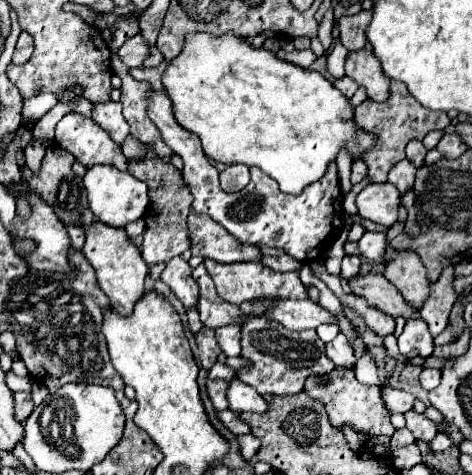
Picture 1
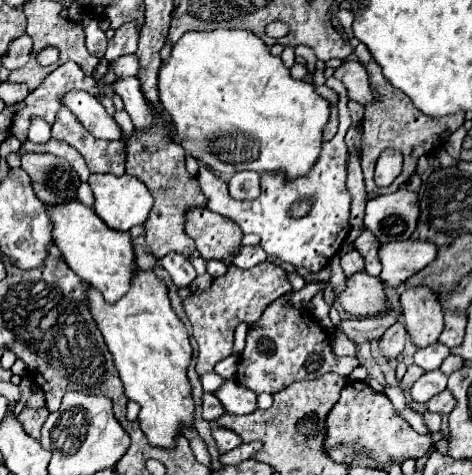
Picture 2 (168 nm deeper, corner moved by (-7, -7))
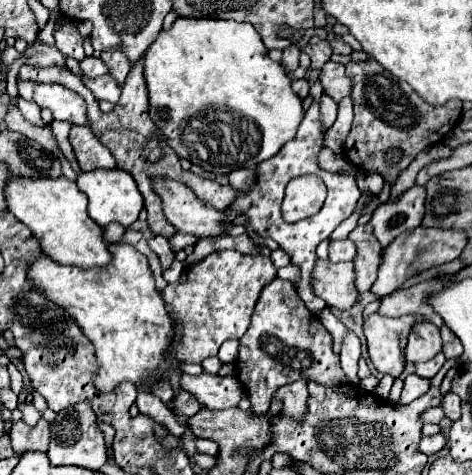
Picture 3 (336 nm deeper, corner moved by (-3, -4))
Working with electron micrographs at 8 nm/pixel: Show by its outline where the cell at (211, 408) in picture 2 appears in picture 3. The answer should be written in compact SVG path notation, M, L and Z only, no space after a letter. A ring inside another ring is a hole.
M180 391L176 395L176 399L172 401L172 407L174 407L176 415L182 415L182 417L192 417L200 409L204 409L204 405L200 405L200 401L196 401L196 397L188 397L188 393L184 393L184 391Z

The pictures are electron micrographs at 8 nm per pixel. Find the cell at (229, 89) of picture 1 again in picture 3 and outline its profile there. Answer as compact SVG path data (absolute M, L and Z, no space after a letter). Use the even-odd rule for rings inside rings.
M186 17L176 19L172 29L170 31L160 31L158 39L148 47L146 57L144 57L144 77L146 77L146 85L148 85L148 97L150 97L150 117L156 123L156 127L160 127L164 131L164 135L168 137L170 147L178 153L178 157L184 157L184 159L192 161L194 165L200 165L202 169L206 169L210 173L228 175L228 173L232 173L240 167L254 169L258 163L272 159L288 141L292 141L296 137L298 125L306 115L306 111L302 109L302 99L292 91L290 79L284 73L282 65L268 57L268 49L264 47L260 35L248 23L222 21L222 19L186 19Z

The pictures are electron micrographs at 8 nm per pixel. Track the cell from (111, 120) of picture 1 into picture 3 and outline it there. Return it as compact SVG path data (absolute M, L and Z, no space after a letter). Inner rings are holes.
M40 83L36 89L34 89L34 101L40 105L40 107L48 107L54 115L54 119L58 121L70 121L72 125L88 125L90 127L90 121L86 117L86 103L84 99L58 85L58 83Z

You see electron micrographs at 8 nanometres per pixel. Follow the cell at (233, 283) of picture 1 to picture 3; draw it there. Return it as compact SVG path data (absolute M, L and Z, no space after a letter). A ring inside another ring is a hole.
M236 251L212 253L196 265L184 267L180 279L168 285L162 293L166 307L172 307L172 315L184 325L184 339L176 351L176 357L184 363L202 363L214 357L226 339L240 339L252 317L256 297L268 281L276 279L276 267L264 255L240 255Z

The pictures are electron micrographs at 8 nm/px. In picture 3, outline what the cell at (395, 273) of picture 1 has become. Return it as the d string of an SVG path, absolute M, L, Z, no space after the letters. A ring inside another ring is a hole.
M416 321L416 325L412 325L412 333L408 335L406 361L410 361L410 363L428 361L440 349L442 349L440 329L436 325L432 325L430 321Z

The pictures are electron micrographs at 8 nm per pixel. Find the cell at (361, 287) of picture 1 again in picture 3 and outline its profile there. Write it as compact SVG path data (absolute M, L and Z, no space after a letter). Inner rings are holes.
M318 259L312 273L312 287L328 307L346 311L358 303L358 289L354 279L356 271L352 263L330 263Z

